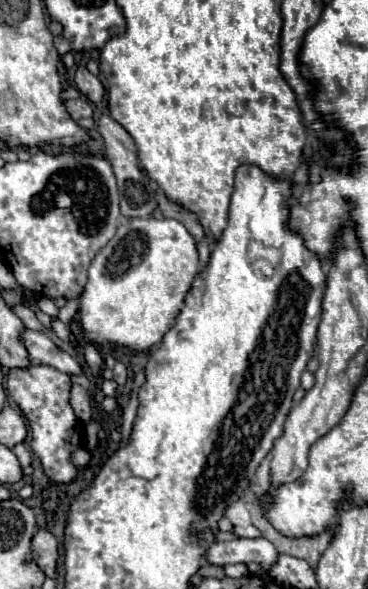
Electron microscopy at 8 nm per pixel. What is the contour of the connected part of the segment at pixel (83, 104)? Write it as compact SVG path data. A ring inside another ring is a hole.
M78 98L78 100L66 100L66 108L70 112L70 116L74 120L80 120L80 118L90 118L92 116L92 104L86 100L86 98Z

